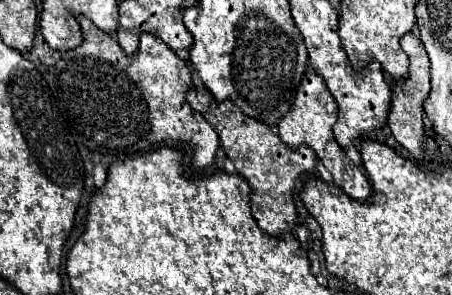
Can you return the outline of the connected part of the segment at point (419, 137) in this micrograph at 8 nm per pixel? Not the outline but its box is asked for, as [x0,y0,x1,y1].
[388,33,430,165]

